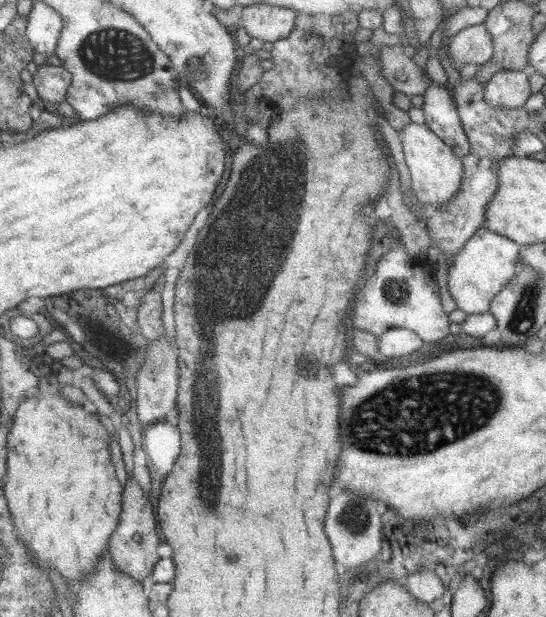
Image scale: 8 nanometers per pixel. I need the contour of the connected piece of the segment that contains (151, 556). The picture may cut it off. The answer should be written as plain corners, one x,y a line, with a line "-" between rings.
134,477
129,478
129,483
125,484
125,487
125,508
121,515
119,528
111,535
107,552
111,554
118,569
129,573
142,582
149,574
153,576
152,572
157,562
160,561
161,536
157,532
157,518
155,518
153,504
149,500
149,493
141,488
141,484

